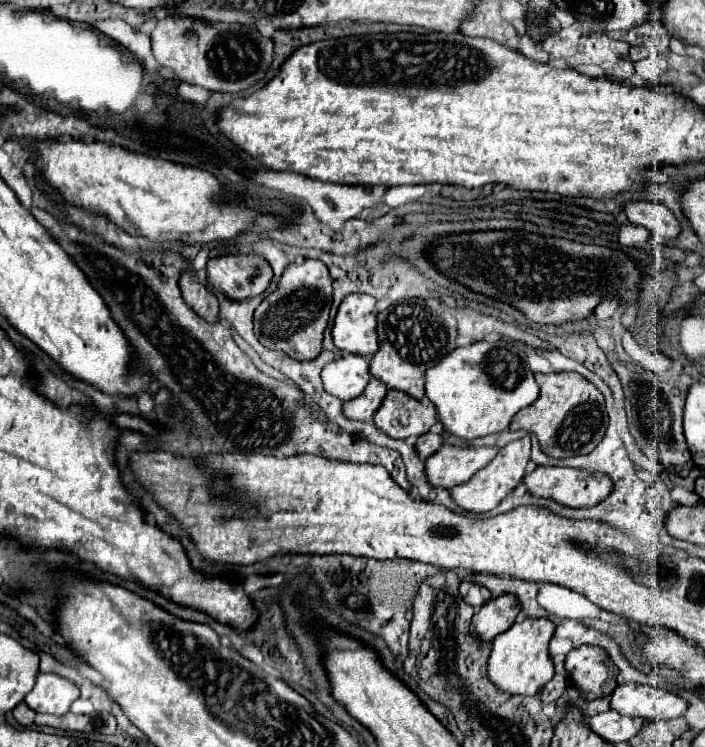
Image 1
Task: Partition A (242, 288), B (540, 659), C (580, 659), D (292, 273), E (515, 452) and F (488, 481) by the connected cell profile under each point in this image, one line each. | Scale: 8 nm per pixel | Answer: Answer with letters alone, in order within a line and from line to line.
A
B
C
D
E F

